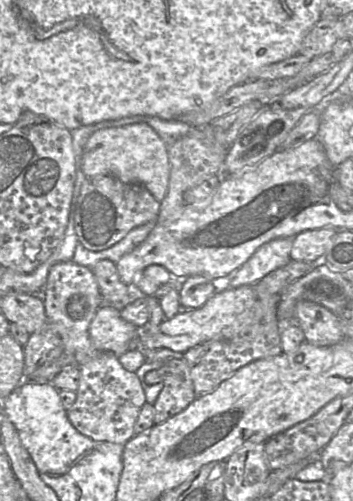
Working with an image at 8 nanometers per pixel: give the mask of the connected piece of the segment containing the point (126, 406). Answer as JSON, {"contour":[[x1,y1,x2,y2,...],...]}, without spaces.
{"contour":[[73,261,55,264,49,271,42,290,47,325,51,325,62,339,65,353,72,355,80,372,76,400,67,409,67,416,78,432,95,441,125,444,135,434,135,422,146,396,135,372,128,371,110,352,94,347,89,328,101,306,99,286,92,268]]}

